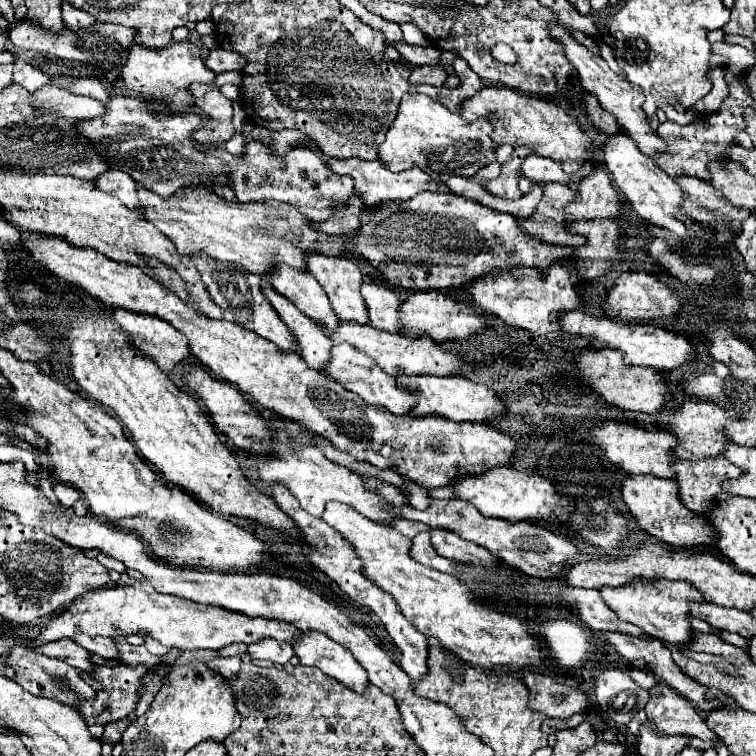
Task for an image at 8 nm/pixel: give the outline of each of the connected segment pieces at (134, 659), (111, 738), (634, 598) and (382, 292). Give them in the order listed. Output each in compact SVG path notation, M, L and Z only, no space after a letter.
M115 638L117 640L117 648L119 648L119 652L121 652L121 662L123 664L131 664L131 666L137 666L137 664L143 664L143 666L159 666L159 664L163 664L163 658L159 658L159 656L153 656L153 654L149 654L149 652L137 652L135 650L135 646L131 646L131 644L127 644L125 642L125 638Z
M111 722L111 724L105 724L101 742L105 742L105 744L115 744L115 742L119 742L121 736L123 736L123 732L121 732L121 722L115 722L115 724Z
M663 580L663 582L633 582L623 588L601 588L603 600L611 604L611 610L625 622L643 628L649 636L671 644L685 644L693 638L691 608L689 604L705 604L703 592L687 582Z
M363 284L361 292L367 302L371 326L385 330L385 332L393 332L393 334L399 334L405 328L397 318L397 308L401 300L397 298L395 292L391 292L389 288L377 286L377 284Z

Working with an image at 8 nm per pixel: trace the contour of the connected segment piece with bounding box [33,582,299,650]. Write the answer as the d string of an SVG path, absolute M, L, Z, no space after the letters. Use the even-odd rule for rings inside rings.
M137 582L133 586L123 586L123 588L95 590L91 594L85 594L83 598L77 598L63 614L59 614L47 626L43 626L33 646L43 646L47 642L61 638L73 638L77 628L89 634L91 638L95 636L115 638L129 634L149 636L161 642L163 646L179 648L179 650L219 650L233 642L253 644L265 636L293 642L299 636L299 630L287 622L255 620L243 614L231 614L231 610L215 610L215 606L199 606L179 596L159 594L153 590L149 582L143 582L143 586Z

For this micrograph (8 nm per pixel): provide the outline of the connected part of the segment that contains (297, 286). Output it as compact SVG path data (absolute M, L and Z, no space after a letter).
M279 266L279 270L271 274L269 282L275 286L275 290L279 290L279 294L291 300L311 320L321 322L327 330L339 328L339 320L335 318L335 312L329 306L325 290L311 274L299 274L299 270Z

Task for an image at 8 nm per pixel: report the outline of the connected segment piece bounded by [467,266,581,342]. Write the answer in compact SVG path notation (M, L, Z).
M551 266L543 282L539 282L539 278L531 274L531 270L523 270L523 282L515 282L515 278L499 278L499 282L487 282L487 278L483 278L467 286L467 290L471 292L475 304L485 312L491 312L503 322L529 330L533 332L533 336L541 336L551 342L561 342L565 338L561 324L557 318L553 318L553 314L571 312L581 306L581 298L573 288L573 276L561 266Z

